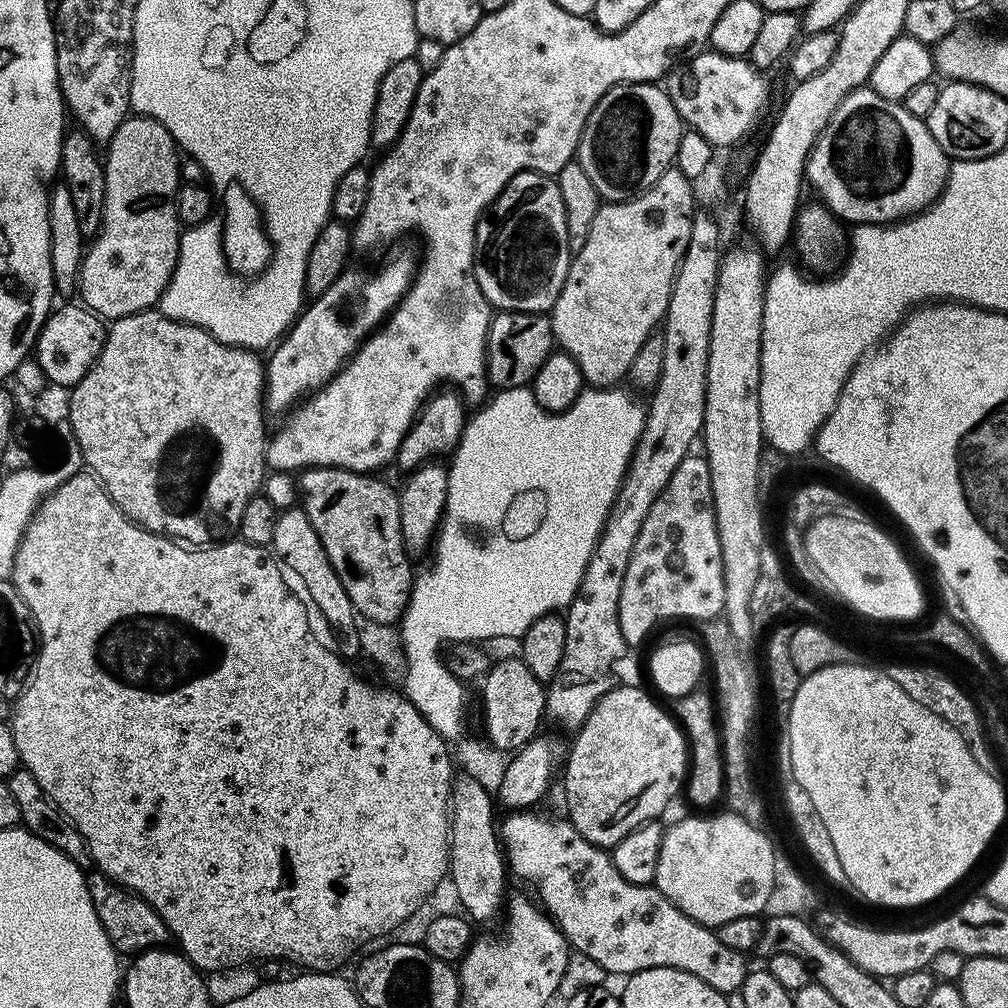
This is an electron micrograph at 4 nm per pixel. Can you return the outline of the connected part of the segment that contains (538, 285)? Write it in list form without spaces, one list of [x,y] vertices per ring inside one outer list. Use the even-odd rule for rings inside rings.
[[[520,172],[511,182],[504,187],[500,197],[492,203],[492,207],[487,209],[486,215],[476,225],[476,257],[472,263],[472,273],[476,275],[478,286],[482,294],[488,299],[489,305],[493,309],[505,312],[534,312],[547,313],[556,305],[558,294],[568,277],[568,266],[570,263],[570,253],[568,251],[568,235],[566,234],[566,210],[562,206],[562,190],[558,190],[555,179],[551,175],[542,172]]]

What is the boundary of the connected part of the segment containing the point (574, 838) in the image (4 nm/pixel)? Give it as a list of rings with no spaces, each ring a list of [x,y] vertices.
[[[512,810],[505,815],[508,817],[504,821],[499,821],[498,835],[506,857],[506,868],[524,884],[532,880],[539,907],[552,917],[553,925],[559,928],[575,951],[594,958],[605,973],[617,972],[620,978],[651,968],[677,968],[694,974],[714,990],[725,994],[739,993],[744,975],[750,971],[749,965],[744,965],[745,957],[741,953],[718,942],[713,929],[682,914],[682,910],[678,910],[678,906],[674,906],[674,902],[670,902],[670,898],[663,896],[652,884],[626,882],[626,878],[618,874],[611,855],[582,838],[571,820],[559,820],[556,816],[536,811],[540,810]]]

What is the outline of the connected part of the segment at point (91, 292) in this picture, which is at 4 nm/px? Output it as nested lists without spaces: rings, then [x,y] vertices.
[[[143,114],[129,115],[128,119],[122,122],[122,126],[118,126],[114,138],[108,141],[106,151],[108,151],[108,156],[106,152],[106,159],[103,161],[104,173],[106,174],[106,206],[104,207],[104,217],[102,218],[100,231],[96,233],[94,239],[87,245],[84,260],[80,263],[78,296],[84,307],[89,308],[91,312],[95,312],[97,316],[103,318],[105,321],[111,322],[119,318],[119,316],[129,316],[135,312],[151,309],[159,301],[165,286],[170,282],[172,272],[176,268],[176,259],[180,253],[182,225],[180,219],[176,217],[176,189],[180,187],[182,181],[180,179],[181,157],[179,155],[176,156],[176,152],[178,153],[176,141],[168,133],[166,126],[162,126],[156,120],[151,120],[149,116]]]

